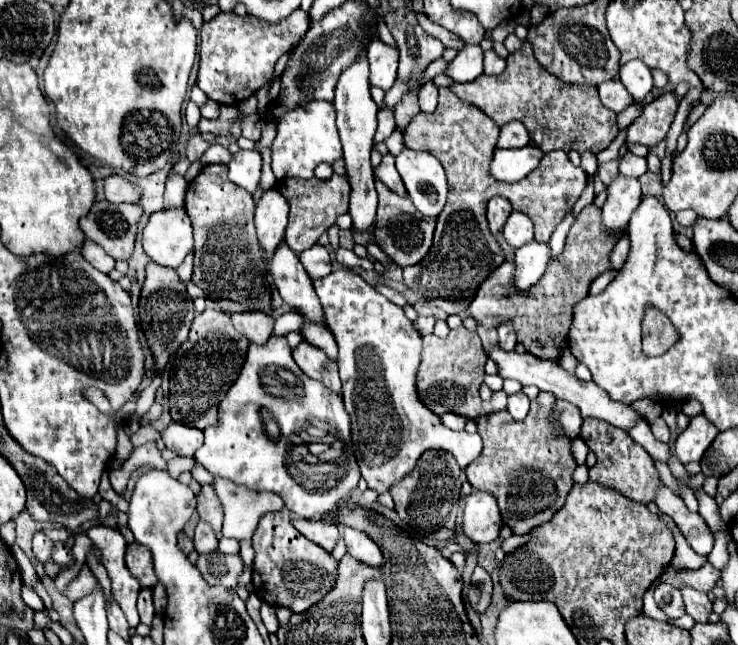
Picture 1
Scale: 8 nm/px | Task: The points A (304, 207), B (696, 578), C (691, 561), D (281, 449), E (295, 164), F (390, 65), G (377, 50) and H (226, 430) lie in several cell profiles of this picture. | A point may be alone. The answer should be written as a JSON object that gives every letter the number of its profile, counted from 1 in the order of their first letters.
{"A":1,"B":2,"C":3,"D":4,"E":5,"F":6,"G":6,"H":4}

